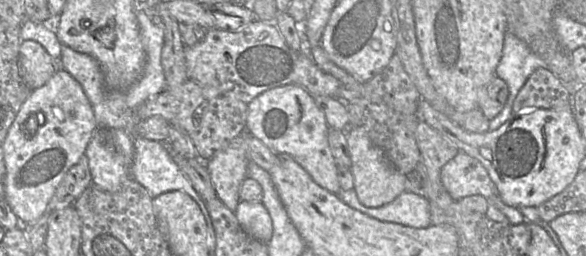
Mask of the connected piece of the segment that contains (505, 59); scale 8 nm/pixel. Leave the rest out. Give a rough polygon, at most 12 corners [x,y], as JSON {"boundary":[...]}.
{"boundary":[[506,32],[495,76],[509,88],[489,131],[513,114],[514,100],[529,76],[545,62]]}

